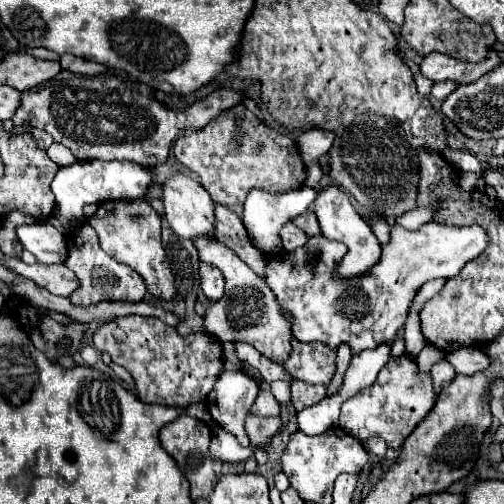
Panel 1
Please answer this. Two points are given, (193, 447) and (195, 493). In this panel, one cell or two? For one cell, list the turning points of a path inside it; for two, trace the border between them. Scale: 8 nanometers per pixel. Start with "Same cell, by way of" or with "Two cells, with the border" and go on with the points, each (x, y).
Same cell, by way of (192, 470)

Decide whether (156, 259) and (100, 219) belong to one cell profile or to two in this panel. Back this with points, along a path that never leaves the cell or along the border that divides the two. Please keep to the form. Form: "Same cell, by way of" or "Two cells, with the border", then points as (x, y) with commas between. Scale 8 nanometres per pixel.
Same cell, by way of (152, 250), (107, 219)

